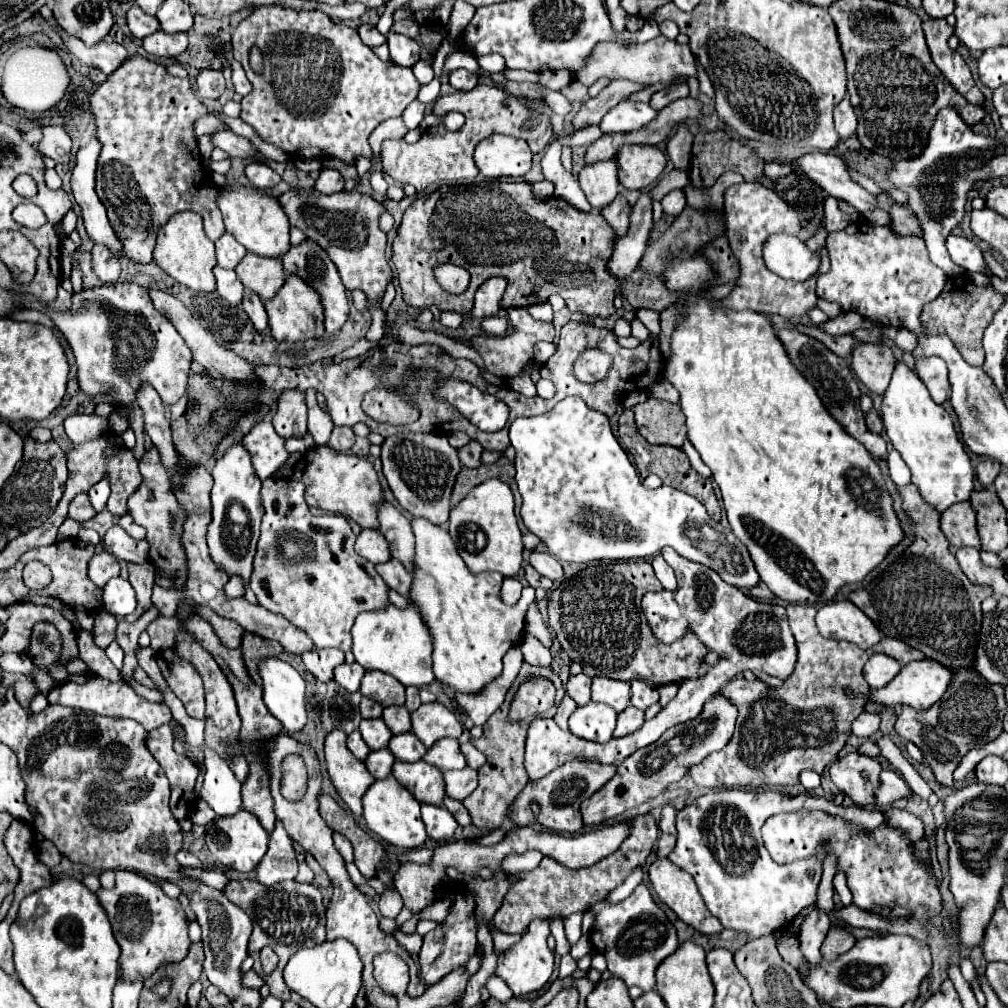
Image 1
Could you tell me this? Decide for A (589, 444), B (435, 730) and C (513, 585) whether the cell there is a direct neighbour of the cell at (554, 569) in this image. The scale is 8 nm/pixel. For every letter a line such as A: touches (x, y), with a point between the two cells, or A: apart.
A: touches (554, 556)
B: apart
C: apart

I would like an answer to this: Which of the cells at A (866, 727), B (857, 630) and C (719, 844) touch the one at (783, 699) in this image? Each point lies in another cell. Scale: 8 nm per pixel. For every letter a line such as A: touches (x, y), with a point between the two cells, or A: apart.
A: touches (853, 720)
B: touches (836, 639)
C: touches (731, 788)

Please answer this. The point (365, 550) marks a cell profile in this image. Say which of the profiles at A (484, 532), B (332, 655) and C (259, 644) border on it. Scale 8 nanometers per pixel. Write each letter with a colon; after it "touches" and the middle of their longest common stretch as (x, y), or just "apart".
A: apart
B: apart
C: apart

